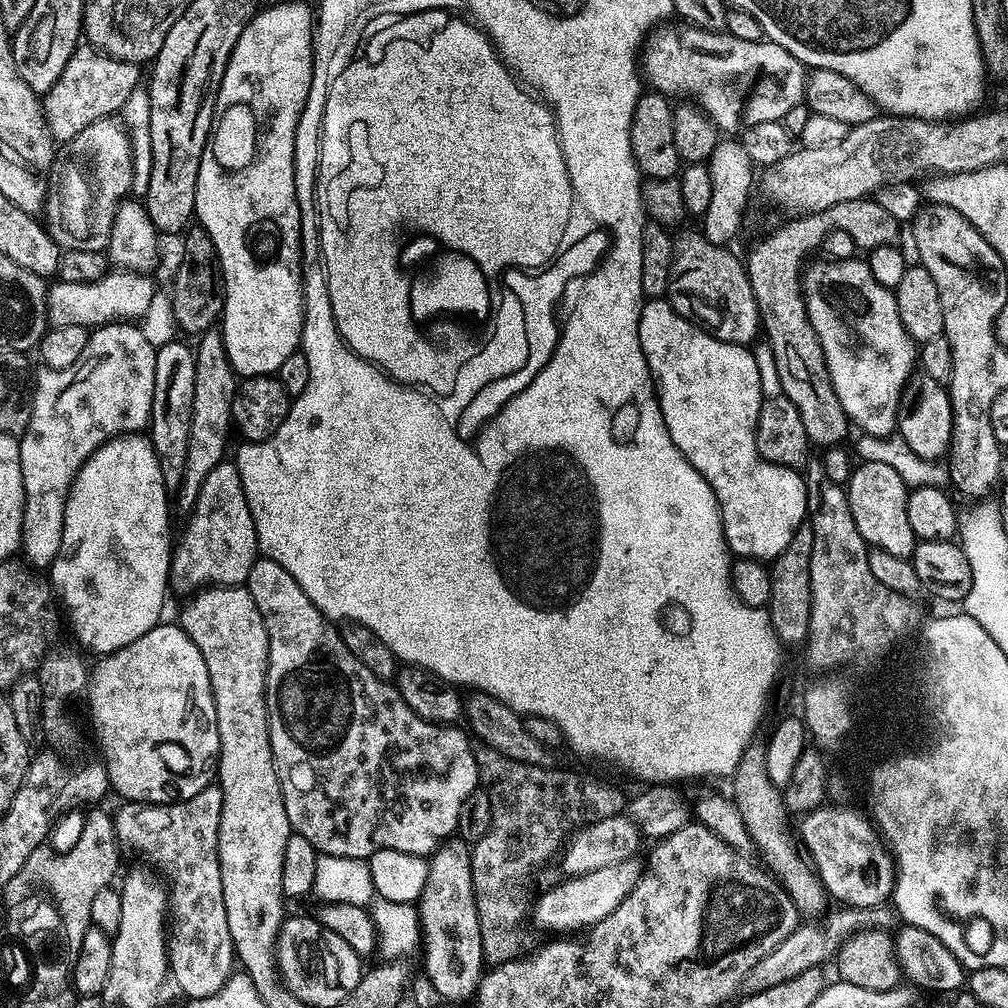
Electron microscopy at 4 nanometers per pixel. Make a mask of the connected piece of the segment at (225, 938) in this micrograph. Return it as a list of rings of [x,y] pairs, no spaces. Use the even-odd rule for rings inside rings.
[[[209,786],[194,794],[194,798],[178,800],[175,804],[148,806],[142,810],[141,805],[128,802],[114,816],[119,843],[124,846],[132,843],[134,847],[141,848],[156,863],[161,864],[172,878],[168,966],[171,979],[176,979],[176,984],[185,992],[185,997],[194,999],[218,994],[234,972],[234,949],[230,926],[226,926],[226,902],[222,898],[222,870],[218,862],[218,826],[223,801],[220,787]]]

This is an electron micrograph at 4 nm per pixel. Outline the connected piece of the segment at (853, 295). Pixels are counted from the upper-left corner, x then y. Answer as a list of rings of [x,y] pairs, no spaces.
[[[867,259],[823,263],[814,265],[812,269],[809,267],[803,273],[802,287],[808,317],[818,334],[818,342],[830,370],[834,394],[838,394],[838,402],[842,402],[842,410],[848,415],[849,421],[855,427],[857,424],[863,435],[892,436],[898,428],[900,399],[918,364],[917,345],[910,338],[906,326],[902,326],[902,318],[898,318],[895,291],[882,286],[882,282],[870,274]]]

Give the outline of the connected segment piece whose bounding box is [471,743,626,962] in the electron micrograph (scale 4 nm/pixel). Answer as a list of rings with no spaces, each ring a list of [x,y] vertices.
[[[481,743],[475,749],[476,769],[480,774],[480,784],[487,786],[487,794],[492,801],[492,816],[489,830],[471,849],[472,853],[472,889],[476,891],[476,909],[478,910],[479,932],[482,934],[483,954],[486,958],[500,962],[511,955],[514,930],[522,918],[522,908],[516,901],[516,882],[526,876],[531,868],[546,863],[557,851],[564,835],[572,834],[585,825],[598,822],[623,813],[626,808],[626,796],[623,796],[612,784],[603,784],[600,780],[587,780],[576,772],[563,772],[559,766],[544,768],[533,764],[520,764],[508,759],[489,744]]]

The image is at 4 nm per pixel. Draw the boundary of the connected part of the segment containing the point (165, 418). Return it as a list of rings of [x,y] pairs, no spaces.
[[[172,340],[169,344],[159,345],[156,348],[156,373],[154,374],[154,402],[152,403],[152,418],[150,421],[150,439],[152,441],[152,449],[156,451],[156,457],[160,463],[162,470],[162,478],[164,479],[164,487],[169,490],[175,490],[180,486],[180,479],[184,473],[186,466],[186,450],[188,449],[188,439],[190,439],[190,422],[192,421],[192,407],[194,406],[194,374],[196,373],[196,353],[191,347],[187,348],[184,344]]]

